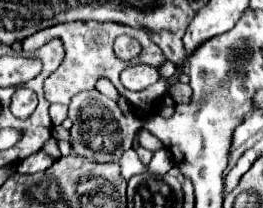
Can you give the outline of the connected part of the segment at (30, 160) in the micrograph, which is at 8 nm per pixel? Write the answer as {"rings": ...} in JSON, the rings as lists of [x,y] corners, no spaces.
{"rings":[[[44,150],[40,152],[34,152],[30,154],[28,158],[24,158],[20,164],[18,164],[18,172],[20,174],[32,174],[32,172],[40,172],[40,170],[46,170],[48,166],[54,164],[54,158],[50,158]]]}

